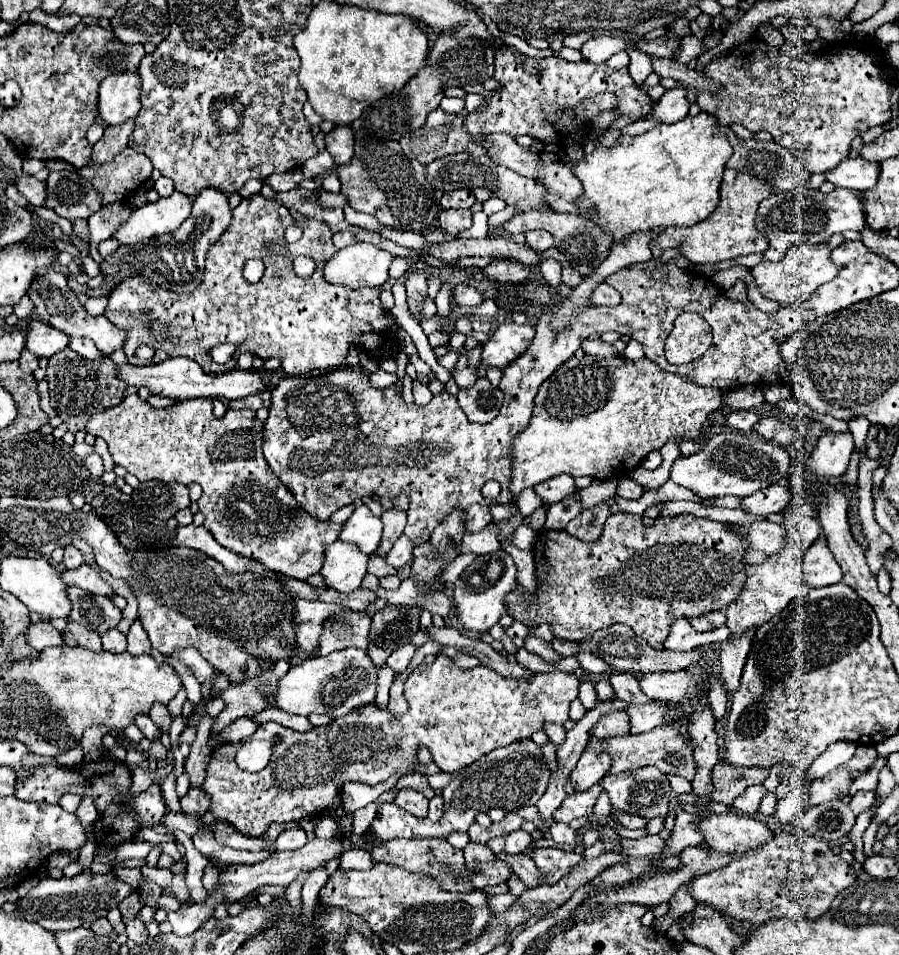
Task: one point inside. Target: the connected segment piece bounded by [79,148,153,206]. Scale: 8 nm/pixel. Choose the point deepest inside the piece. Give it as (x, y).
(115, 180)

